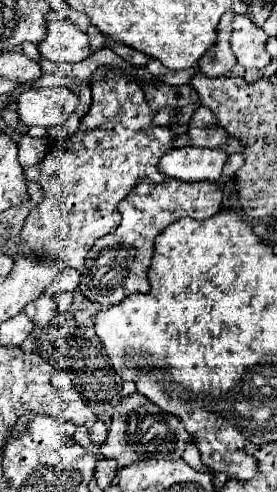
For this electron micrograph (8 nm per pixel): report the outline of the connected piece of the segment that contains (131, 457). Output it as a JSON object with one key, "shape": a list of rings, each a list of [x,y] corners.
{"shape":[[[134,391],[132,395],[124,397],[114,407],[108,437],[104,443],[98,445],[98,451],[104,457],[116,459],[118,467],[124,467],[124,465],[144,461],[148,457],[158,457],[158,455],[164,459],[176,459],[182,455],[186,441],[190,441],[190,439],[192,439],[192,435],[188,435],[188,431],[180,425],[180,421],[174,415],[164,413],[156,403],[152,403],[150,399],[146,399],[144,395]]]}

